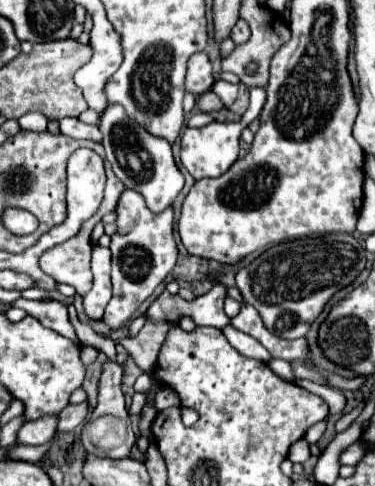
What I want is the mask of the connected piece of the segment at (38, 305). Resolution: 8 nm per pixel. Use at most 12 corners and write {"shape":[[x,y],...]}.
{"shape":[[16,300],[44,326],[76,340],[66,306],[58,300]]}

